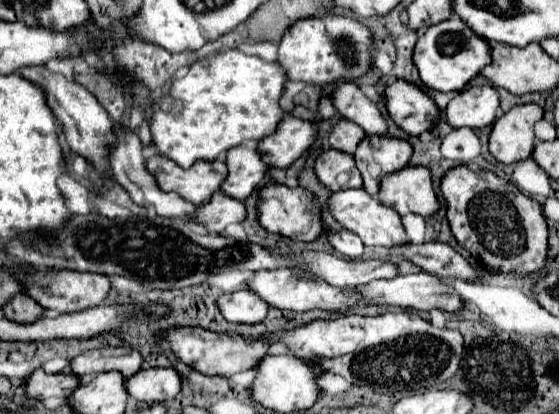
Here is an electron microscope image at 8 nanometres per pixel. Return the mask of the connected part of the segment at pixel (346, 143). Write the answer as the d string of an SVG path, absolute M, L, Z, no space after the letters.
M341 120L333 134L329 136L329 142L331 142L331 148L335 150L341 150L341 152L347 152L347 154L355 154L355 148L359 146L361 140L365 140L367 134L365 130L361 130L357 124L349 122L349 120Z

